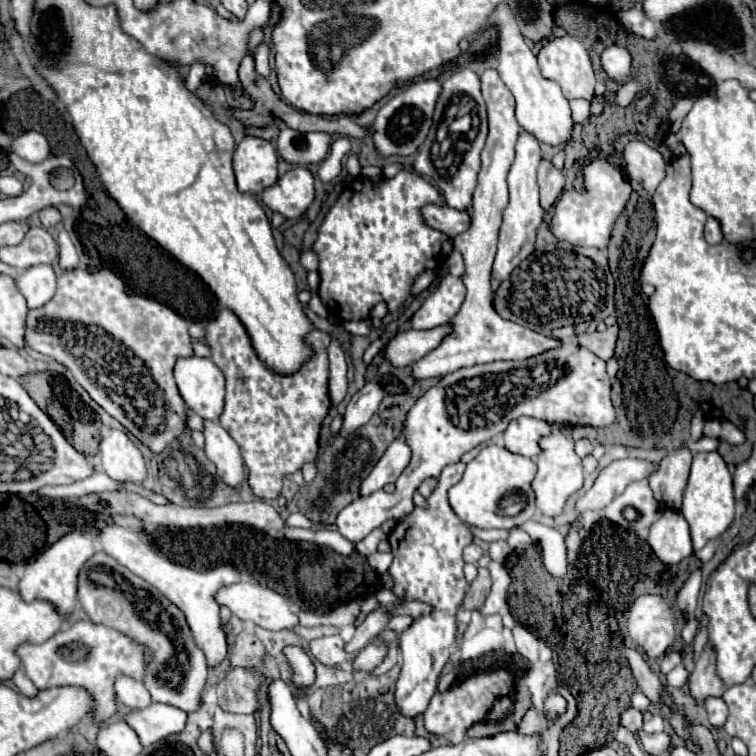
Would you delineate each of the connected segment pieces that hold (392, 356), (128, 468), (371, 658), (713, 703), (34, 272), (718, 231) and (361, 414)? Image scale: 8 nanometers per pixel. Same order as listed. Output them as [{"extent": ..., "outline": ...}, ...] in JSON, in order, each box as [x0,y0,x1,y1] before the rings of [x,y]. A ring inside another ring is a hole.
[{"extent":[386,322,452,368],"outline":[[[446,322],[430,330],[398,332],[386,346],[386,360],[390,360],[394,366],[404,368],[416,362],[418,358],[430,354],[430,350],[438,348],[438,344],[442,342],[442,338],[446,338],[446,334],[452,334],[452,322]]]},{"extent":[100,426,146,484],"outline":[[[102,426],[100,458],[104,472],[114,480],[130,480],[142,484],[146,478],[142,452],[122,430],[112,430],[108,426]]]},{"extent":[354,646,386,672],"outline":[[[368,646],[368,648],[360,650],[356,660],[354,660],[354,670],[370,672],[372,668],[376,668],[382,662],[384,654],[386,654],[386,650],[384,648],[376,648],[376,646]]]},{"extent":[704,698,728,730],"outline":[[[708,698],[704,702],[704,708],[708,712],[710,726],[714,730],[720,730],[726,724],[726,718],[728,718],[728,706],[726,706],[726,702],[722,698]]]},{"extent":[16,264,56,308],"outline":[[[40,264],[24,270],[24,274],[16,280],[18,290],[28,300],[28,308],[44,306],[56,290],[56,274],[52,266]]]},{"extent":[704,218,724,244],"outline":[[[708,218],[706,222],[706,228],[704,228],[704,236],[706,236],[706,242],[710,244],[720,244],[724,240],[722,236],[722,228],[720,228],[720,222],[716,218]]]},{"extent":[340,380,384,434],"outline":[[[376,380],[366,382],[364,388],[352,396],[352,400],[346,408],[346,414],[344,414],[340,434],[350,434],[356,428],[360,428],[362,424],[366,424],[372,418],[372,414],[378,410],[382,396],[384,396],[384,388],[380,382],[376,382]]]}]

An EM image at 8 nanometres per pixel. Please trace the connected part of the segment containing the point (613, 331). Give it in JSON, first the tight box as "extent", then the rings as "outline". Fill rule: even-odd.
{"extent":[576,324,618,360],"outline":[[[616,324],[610,326],[604,332],[592,332],[592,334],[580,334],[580,336],[576,336],[576,342],[580,346],[592,350],[602,360],[610,360],[614,356],[616,340],[618,340],[618,326]]]}

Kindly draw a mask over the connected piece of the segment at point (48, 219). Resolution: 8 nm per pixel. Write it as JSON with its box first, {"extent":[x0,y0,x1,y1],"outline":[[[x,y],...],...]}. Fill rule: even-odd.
{"extent":[38,208,62,230],"outline":[[[42,208],[40,212],[38,212],[38,218],[40,218],[40,222],[42,222],[42,226],[48,230],[48,228],[52,228],[52,226],[56,226],[60,220],[62,220],[62,216],[60,216],[60,212],[56,210],[56,208]]]}

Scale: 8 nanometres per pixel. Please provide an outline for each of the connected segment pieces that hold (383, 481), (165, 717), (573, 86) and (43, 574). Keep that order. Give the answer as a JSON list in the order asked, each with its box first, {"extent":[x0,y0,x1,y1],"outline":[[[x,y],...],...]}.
[{"extent":[360,436,410,496],"outline":[[[400,436],[396,438],[384,452],[384,456],[380,458],[380,462],[372,468],[370,476],[362,482],[360,486],[360,494],[368,496],[380,488],[384,488],[388,482],[396,482],[396,478],[402,474],[402,470],[408,466],[410,462],[410,446],[406,444],[406,438]]]},{"extent":[122,702,186,746],"outline":[[[152,702],[142,710],[130,710],[122,714],[122,720],[134,728],[144,746],[150,746],[174,732],[182,732],[186,726],[186,712],[174,706]]]},{"extent":[538,34,596,102],"outline":[[[564,34],[560,38],[548,38],[546,42],[542,42],[542,48],[538,52],[538,68],[540,68],[540,74],[544,78],[560,84],[560,88],[562,88],[562,92],[568,100],[584,98],[584,100],[590,102],[594,98],[596,76],[594,76],[594,70],[592,70],[590,56],[588,56],[586,48],[582,46],[582,42],[578,38]]]},{"extent":[18,530,94,616],"outline":[[[72,530],[58,538],[48,550],[44,550],[36,560],[32,560],[26,566],[26,574],[20,580],[18,592],[20,596],[30,602],[30,600],[48,600],[52,602],[60,614],[70,616],[76,604],[76,582],[78,582],[78,572],[84,566],[84,562],[94,554],[92,540],[84,536],[78,530]]]}]

